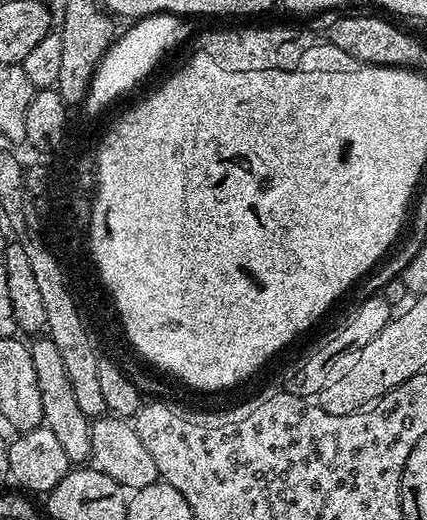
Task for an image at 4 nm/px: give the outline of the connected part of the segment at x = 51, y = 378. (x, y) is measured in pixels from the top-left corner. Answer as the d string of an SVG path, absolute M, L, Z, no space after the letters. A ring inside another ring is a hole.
M48 335L38 336L34 341L37 342L32 342L31 359L35 363L35 379L39 379L39 397L43 399L44 428L55 431L55 439L59 439L63 451L67 451L70 462L88 462L92 458L91 419L83 415L83 410L79 408L75 390L71 387L71 378L67 375L67 366L59 355L59 347L55 347Z

